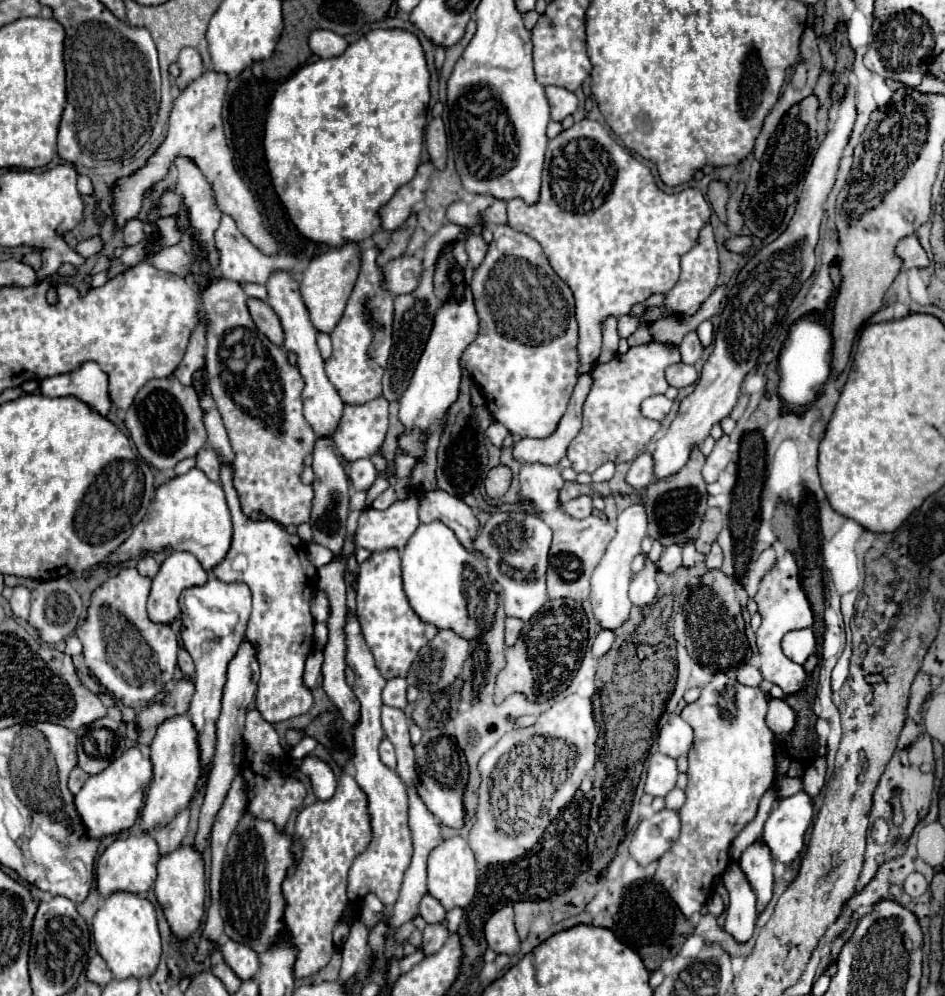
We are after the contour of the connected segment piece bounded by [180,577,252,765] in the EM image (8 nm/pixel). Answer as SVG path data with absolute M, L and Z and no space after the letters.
M210 577L202 587L184 589L180 597L180 609L182 609L180 611L180 619L182 619L180 637L182 637L184 649L192 655L194 665L196 665L196 679L194 679L196 693L192 697L188 715L192 717L192 723L196 725L196 731L198 731L202 765L212 763L214 759L216 721L220 715L226 669L244 639L244 629L246 629L250 607L252 607L250 601L252 601L252 595L248 593L246 585L228 585L216 577Z

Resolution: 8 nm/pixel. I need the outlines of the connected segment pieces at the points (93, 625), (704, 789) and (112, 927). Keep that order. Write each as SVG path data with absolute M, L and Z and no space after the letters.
M124 567L118 575L94 589L84 623L76 635L82 641L82 657L106 691L124 707L144 709L172 681L176 669L178 637L164 623L152 623L146 615L150 577L140 575L134 567Z
M718 673L718 675L714 675L714 679L702 689L700 699L694 701L694 703L690 703L690 705L686 705L686 707L682 709L682 713L680 713L682 719L694 729L694 743L692 743L692 747L690 747L690 751L688 751L688 771L686 771L686 773L688 773L688 787L686 787L686 803L678 809L678 817L680 817L680 837L672 843L670 851L664 853L664 857L658 859L658 867L656 867L656 873L654 873L654 883L660 883L660 885L664 887L664 891L676 901L678 909L684 913L686 919L692 919L692 915L698 913L698 911L706 905L706 901L710 899L712 889L714 889L714 885L716 885L716 879L722 877L722 873L724 873L724 871L728 869L728 865L732 863L732 861L730 861L730 855L728 855L728 849L730 849L734 837L756 817L760 797L764 795L764 791L770 787L770 783L772 783L774 777L776 777L774 733L768 729L768 725L766 725L766 721L764 721L764 717L766 717L766 707L768 707L768 703L766 703L766 699L764 699L764 693L762 693L758 687L740 685L734 677L726 677L724 673Z
M116 891L106 897L92 921L94 941L98 953L108 961L116 979L152 975L160 961L160 933L156 923L156 907L136 893Z

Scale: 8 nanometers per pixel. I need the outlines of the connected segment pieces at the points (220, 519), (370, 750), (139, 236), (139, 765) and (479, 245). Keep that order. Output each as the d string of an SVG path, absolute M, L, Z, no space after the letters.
M190 469L186 475L170 479L156 489L156 497L144 515L144 521L136 525L134 533L110 555L110 563L134 559L144 553L156 553L166 547L174 551L192 553L208 573L226 557L232 541L232 521L226 505L224 491L218 483L210 481L200 469Z
M350 611L346 613L344 635L346 635L346 663L356 673L354 693L362 705L360 709L362 719L354 727L352 771L356 771L354 779L358 781L358 785L364 789L364 793L368 793L368 809L372 813L372 831L374 831L372 843L360 857L356 857L356 861L350 867L348 899L352 905L358 907L358 903L364 899L366 893L376 893L376 897L384 901L384 905L394 905L404 879L404 871L408 869L412 859L412 835L408 827L408 793L400 775L388 769L378 757L378 745L384 739L384 731L380 723L380 709L382 709L380 693L382 687L386 685L386 679L380 677L380 671L372 661L372 653L362 637L360 623L356 615L352 615Z
M134 219L130 223L126 223L124 227L124 243L126 245L136 245L144 239L144 231L142 231L142 221Z
M138 747L126 749L102 773L90 775L80 793L74 797L76 809L84 825L88 827L88 837L102 839L106 835L116 835L120 831L130 829L140 815L150 781L152 781L152 761Z
M470 235L466 239L466 253L468 253L468 259L474 269L482 263L486 251L488 251L488 243L480 235Z

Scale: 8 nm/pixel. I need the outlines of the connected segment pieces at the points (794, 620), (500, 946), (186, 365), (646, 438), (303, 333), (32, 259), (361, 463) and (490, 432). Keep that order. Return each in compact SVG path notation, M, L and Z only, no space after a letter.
M786 553L782 561L778 561L762 579L760 589L756 593L756 603L758 603L758 613L762 615L762 625L756 631L756 645L758 645L758 665L762 671L762 677L774 685L778 685L786 695L796 693L798 689L802 689L804 681L806 681L806 671L802 669L802 665L790 661L782 649L780 649L780 641L786 633L794 631L794 629L804 629L804 627L812 627L814 617L812 617L812 609L810 603L800 587L798 581L798 567L796 561L792 557L792 553Z
M510 905L504 909L498 909L484 927L488 947L494 953L504 953L504 955L516 955L520 951L520 937L514 929L514 911Z
M198 325L192 331L186 355L182 359L182 363L178 365L178 369L174 371L176 379L180 379L184 385L192 385L192 375L202 369L206 365L206 329L202 325Z
M652 341L648 345L630 347L626 355L616 355L612 361L594 367L592 387L584 401L584 425L568 447L568 459L576 473L594 473L594 469L606 461L616 465L634 461L654 439L660 423L642 417L640 403L650 395L666 393L668 383L664 379L664 369L672 363L680 363L678 349Z
M274 271L266 281L266 289L268 289L268 305L276 311L276 315L280 317L282 329L284 329L284 349L292 349L298 355L298 369L306 383L304 393L302 393L304 417L312 425L314 433L328 433L328 437L332 437L332 433L336 431L336 421L340 421L340 409L344 409L344 403L324 373L324 361L316 345L316 329L302 301L300 285L292 277L292 273Z
M34 249L34 251L26 253L20 261L26 263L26 265L30 265L34 271L38 271L38 269L42 267L42 251L40 251L40 249Z
M358 459L350 465L348 477L356 491L368 491L376 479L376 467L370 459Z
M492 421L492 425L486 429L486 435L488 435L488 439L492 441L492 445L502 447L502 441L504 441L504 437L508 435L508 429L504 429L504 425L500 425L498 421Z

